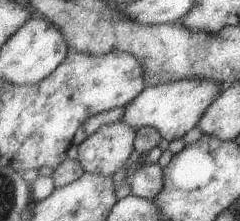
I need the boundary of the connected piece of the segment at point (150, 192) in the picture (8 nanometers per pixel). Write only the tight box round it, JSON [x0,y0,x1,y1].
[127,162,163,200]

